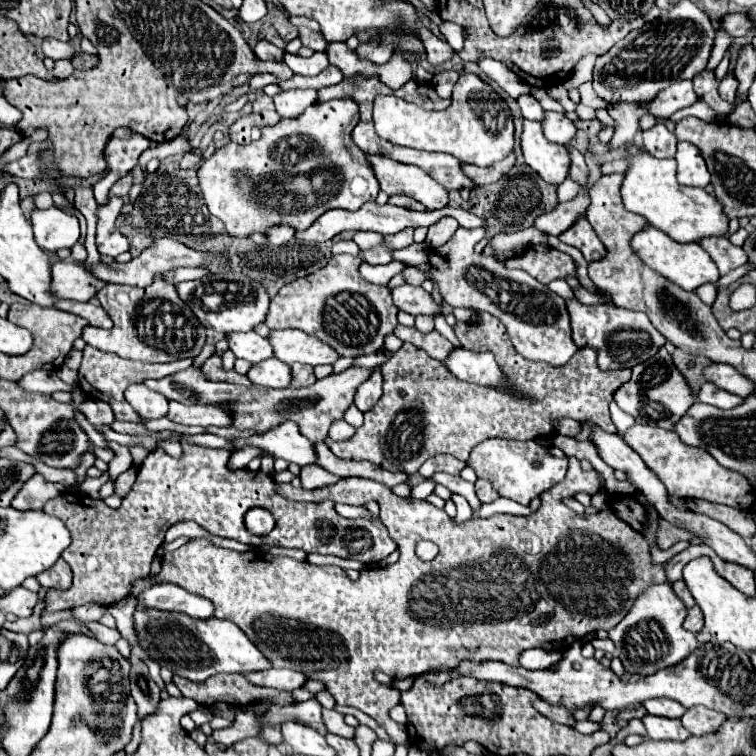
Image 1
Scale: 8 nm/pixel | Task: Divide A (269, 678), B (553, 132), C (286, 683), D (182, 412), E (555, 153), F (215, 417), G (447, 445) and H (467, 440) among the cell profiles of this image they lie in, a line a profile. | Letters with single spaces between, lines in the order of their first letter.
A C
B
D F
E
G H

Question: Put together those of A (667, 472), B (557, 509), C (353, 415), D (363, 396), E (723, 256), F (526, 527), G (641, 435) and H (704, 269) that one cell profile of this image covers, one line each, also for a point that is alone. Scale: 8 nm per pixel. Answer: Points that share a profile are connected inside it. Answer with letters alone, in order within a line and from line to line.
A G
B F
C
D
E
H

